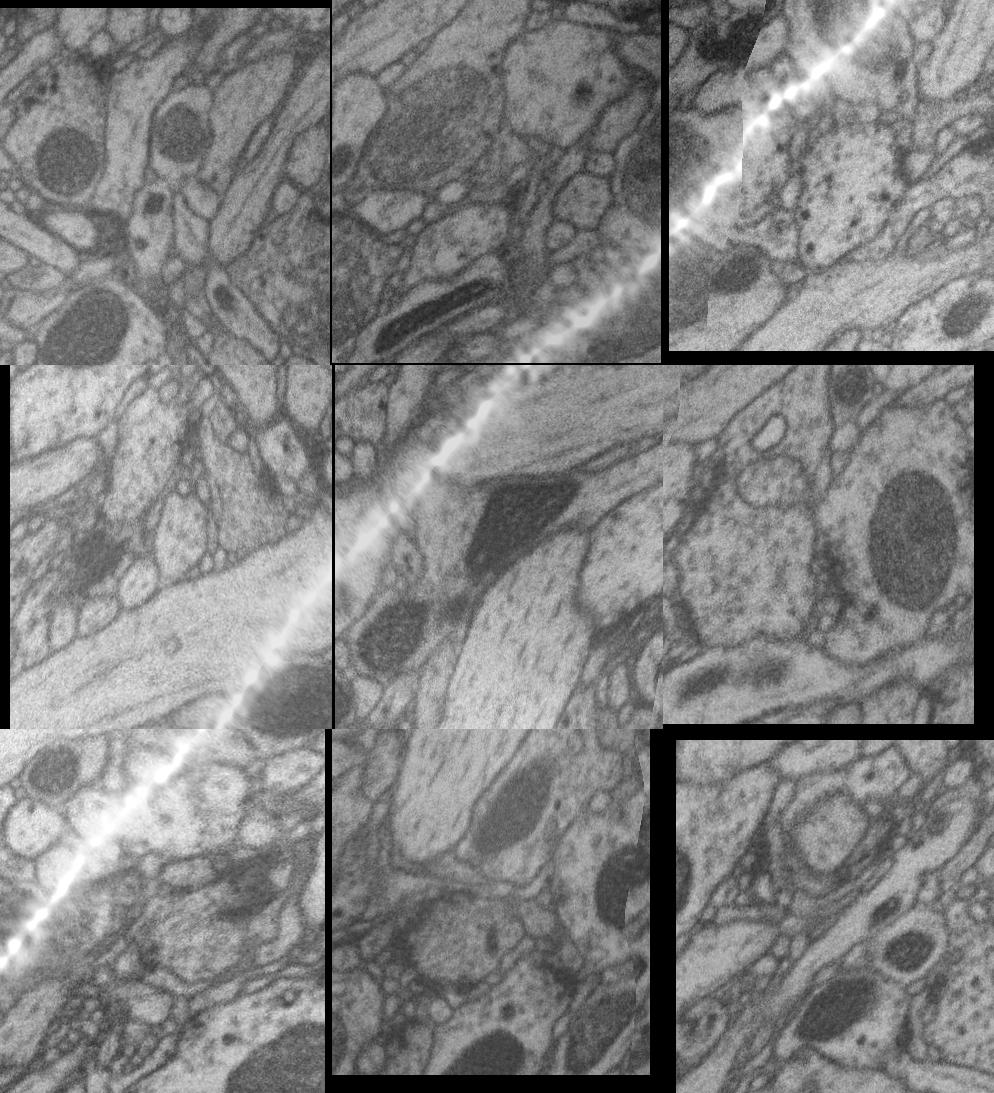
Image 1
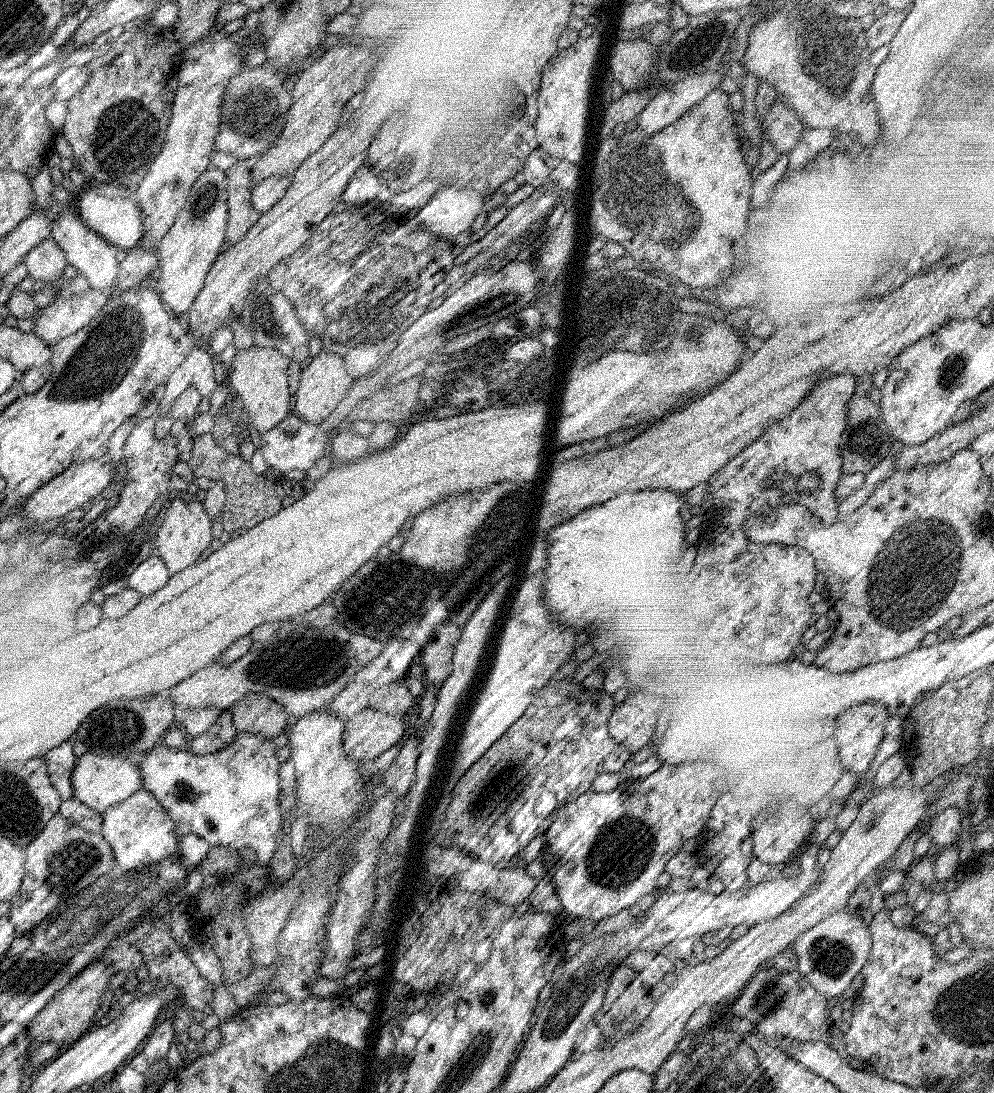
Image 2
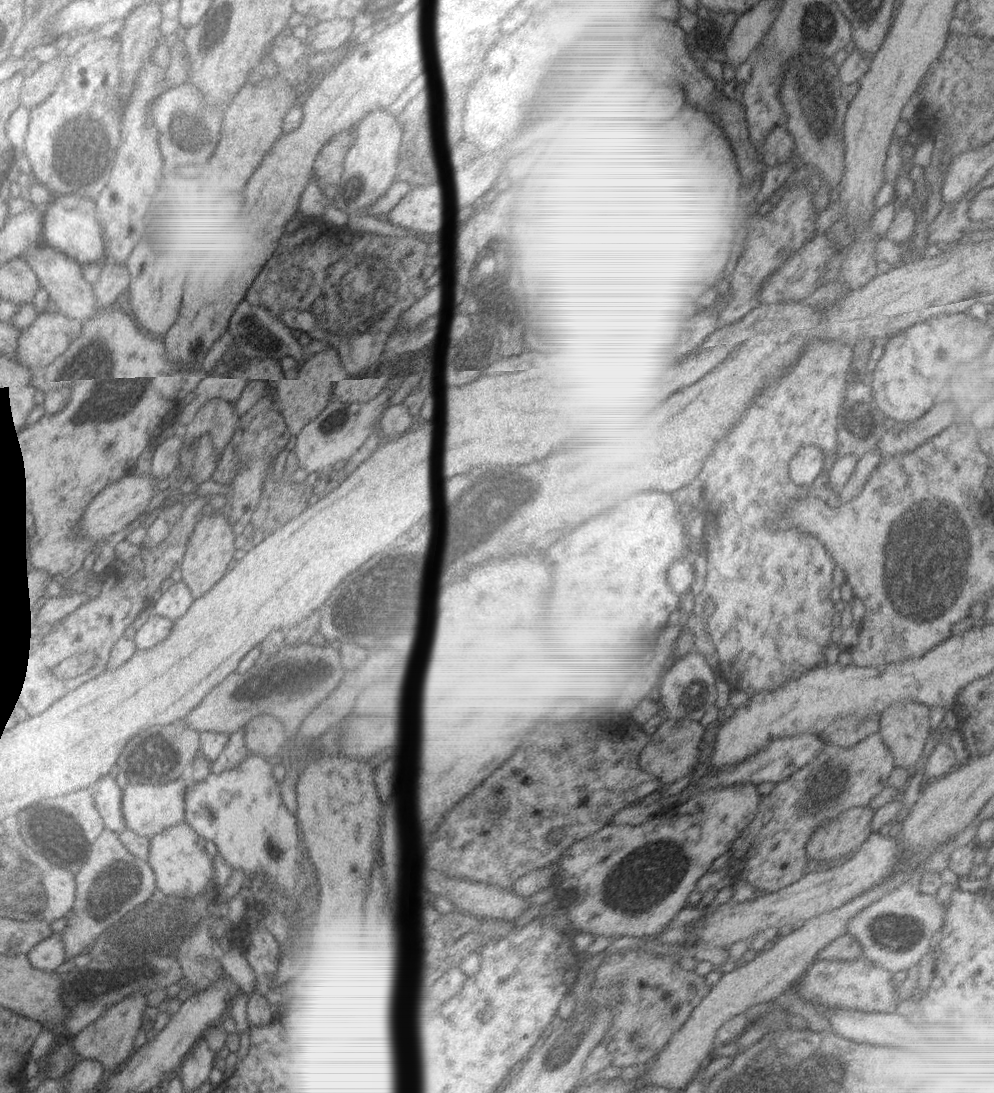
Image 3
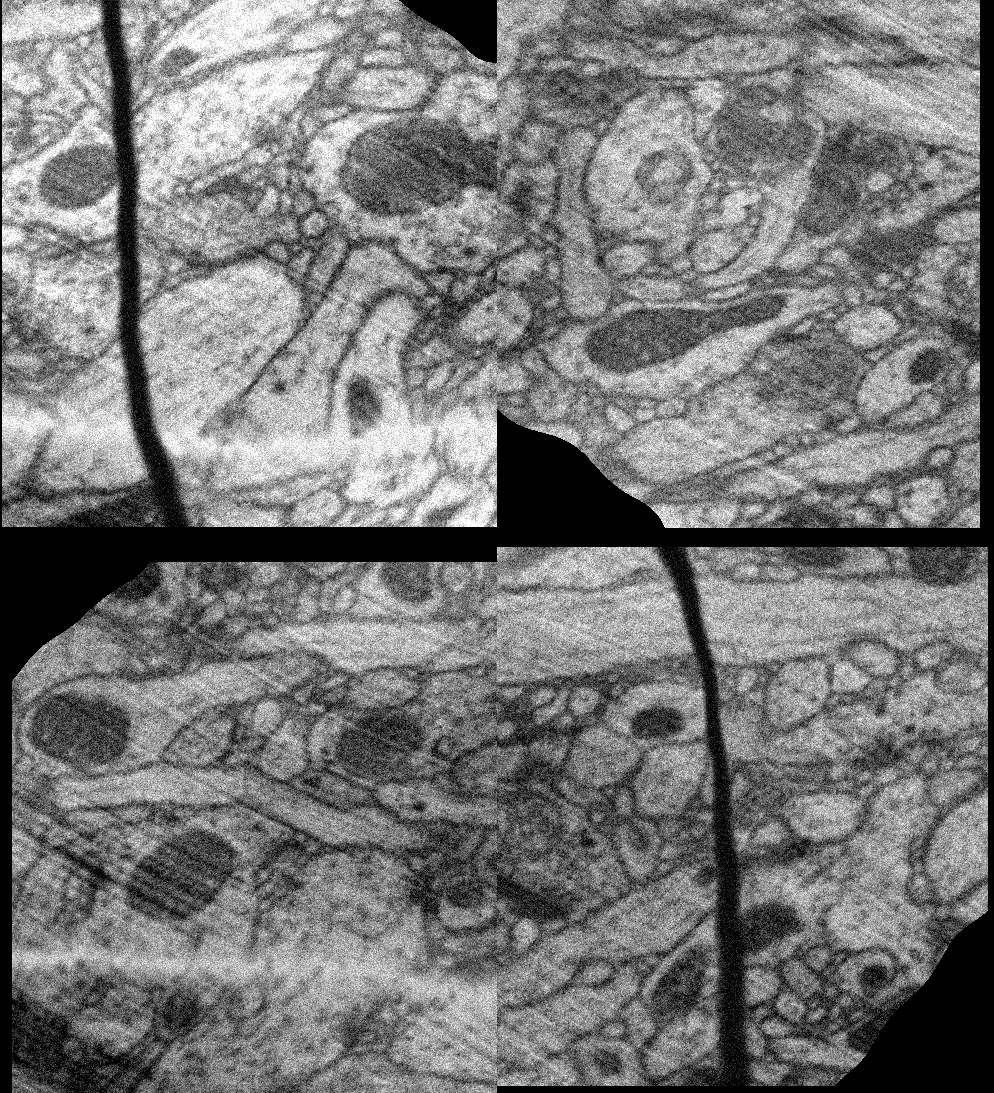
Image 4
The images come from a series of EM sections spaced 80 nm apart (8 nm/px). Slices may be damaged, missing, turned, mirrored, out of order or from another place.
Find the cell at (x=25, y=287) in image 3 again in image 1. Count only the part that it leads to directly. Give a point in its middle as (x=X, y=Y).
(x=7, y=257)

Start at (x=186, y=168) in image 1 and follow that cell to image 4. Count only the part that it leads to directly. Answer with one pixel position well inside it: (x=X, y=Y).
(x=613, y=1068)

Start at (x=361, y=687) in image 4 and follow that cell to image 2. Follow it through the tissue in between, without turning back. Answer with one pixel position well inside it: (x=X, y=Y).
(x=785, y=832)

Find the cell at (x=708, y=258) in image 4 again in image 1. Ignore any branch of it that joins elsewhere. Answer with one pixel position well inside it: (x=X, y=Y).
(x=583, y=202)

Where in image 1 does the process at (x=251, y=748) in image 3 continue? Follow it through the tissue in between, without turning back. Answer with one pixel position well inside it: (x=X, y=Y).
(x=216, y=740)

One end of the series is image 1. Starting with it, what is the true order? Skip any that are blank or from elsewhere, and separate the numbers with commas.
1, 2, 3, 4

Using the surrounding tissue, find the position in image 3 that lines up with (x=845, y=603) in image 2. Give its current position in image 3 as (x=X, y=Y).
(x=864, y=598)

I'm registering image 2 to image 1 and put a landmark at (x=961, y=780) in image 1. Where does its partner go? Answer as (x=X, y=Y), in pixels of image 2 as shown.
(x=893, y=777)

